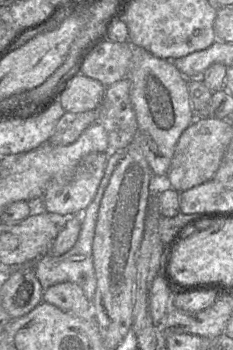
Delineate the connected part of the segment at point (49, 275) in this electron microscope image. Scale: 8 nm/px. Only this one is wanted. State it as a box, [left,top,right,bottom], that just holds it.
[35,150,125,302]

